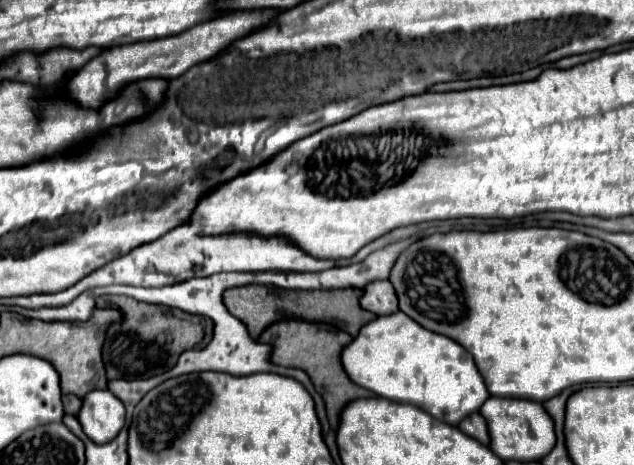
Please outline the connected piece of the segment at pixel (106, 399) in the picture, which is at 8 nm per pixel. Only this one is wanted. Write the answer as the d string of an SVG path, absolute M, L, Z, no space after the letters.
M91 390L81 404L77 420L97 444L111 442L125 424L125 406L109 390Z

